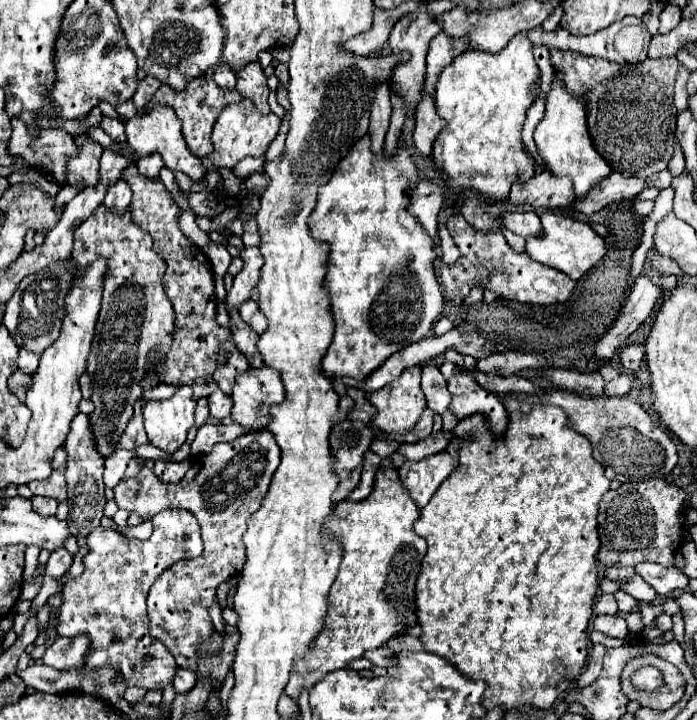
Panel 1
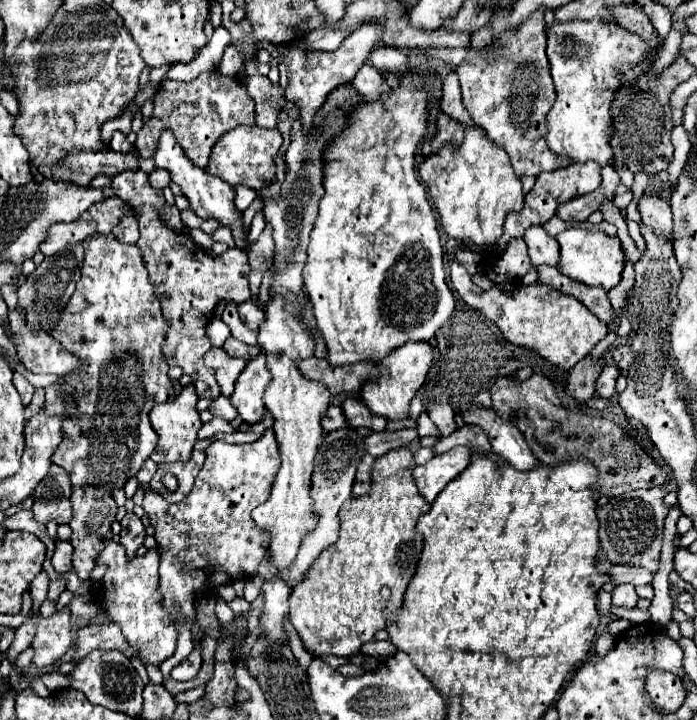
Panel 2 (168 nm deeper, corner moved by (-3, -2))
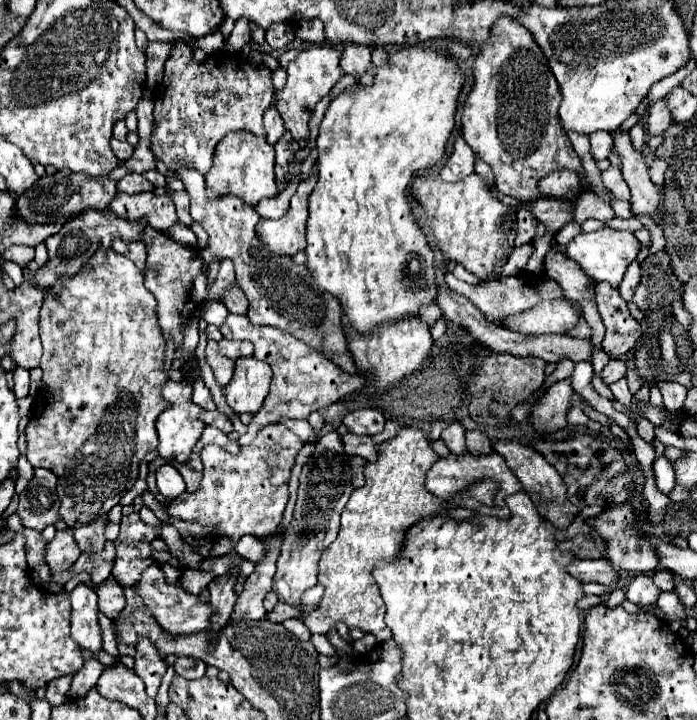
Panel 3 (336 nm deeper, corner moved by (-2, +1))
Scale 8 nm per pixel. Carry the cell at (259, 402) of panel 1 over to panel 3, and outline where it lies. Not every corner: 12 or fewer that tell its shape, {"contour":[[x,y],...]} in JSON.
{"contour":[[236,358],[224,386],[236,414],[256,414],[270,392],[272,370],[256,358]]}

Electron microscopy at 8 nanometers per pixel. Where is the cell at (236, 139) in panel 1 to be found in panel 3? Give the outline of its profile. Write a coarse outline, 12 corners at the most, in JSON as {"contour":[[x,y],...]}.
{"contour":[[250,132],[218,142],[206,196],[250,206],[278,194],[274,146]]}

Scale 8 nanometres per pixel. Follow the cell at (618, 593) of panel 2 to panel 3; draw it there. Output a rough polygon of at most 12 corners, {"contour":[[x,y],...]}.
{"contour":[[650,576],[630,580],[626,598],[634,604],[652,606],[660,588]]}

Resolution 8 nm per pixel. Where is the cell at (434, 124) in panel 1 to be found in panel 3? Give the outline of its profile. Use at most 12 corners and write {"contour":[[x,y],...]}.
{"contour":[[458,136],[440,172],[446,182],[474,174],[474,152]]}

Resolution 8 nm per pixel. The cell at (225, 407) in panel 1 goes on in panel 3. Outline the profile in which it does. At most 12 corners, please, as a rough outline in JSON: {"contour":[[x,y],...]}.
{"contour":[[218,410],[202,412],[202,422],[232,432],[232,422]]}

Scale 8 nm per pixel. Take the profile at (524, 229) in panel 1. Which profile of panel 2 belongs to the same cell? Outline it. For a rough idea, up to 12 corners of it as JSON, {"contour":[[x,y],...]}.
{"contour":[[543,227],[523,235],[533,265],[557,265],[559,243]]}

